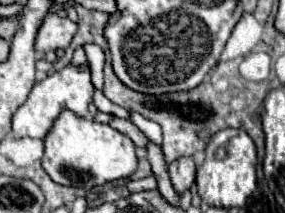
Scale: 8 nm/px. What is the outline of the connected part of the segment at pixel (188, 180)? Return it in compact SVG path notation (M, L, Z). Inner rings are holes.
M182 157L174 163L170 163L168 175L170 175L170 181L174 185L174 191L178 195L182 195L186 189L190 189L190 185L196 179L196 165L194 165L192 157Z

